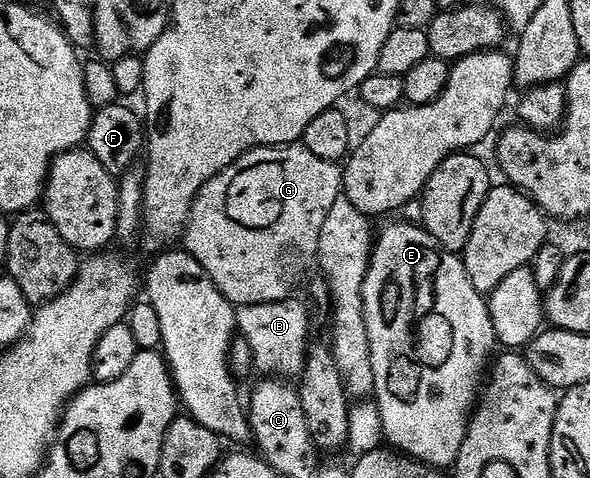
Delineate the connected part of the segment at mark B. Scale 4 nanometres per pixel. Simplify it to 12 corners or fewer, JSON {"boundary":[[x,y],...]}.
{"boundary":[[297,299],[237,309],[262,374],[305,368],[311,313]]}

